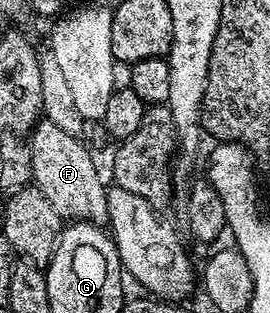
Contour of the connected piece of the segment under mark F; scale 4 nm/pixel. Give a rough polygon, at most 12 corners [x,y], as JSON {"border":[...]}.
{"border":[[41,119],[29,134],[34,188],[57,215],[107,220],[91,153]]}

